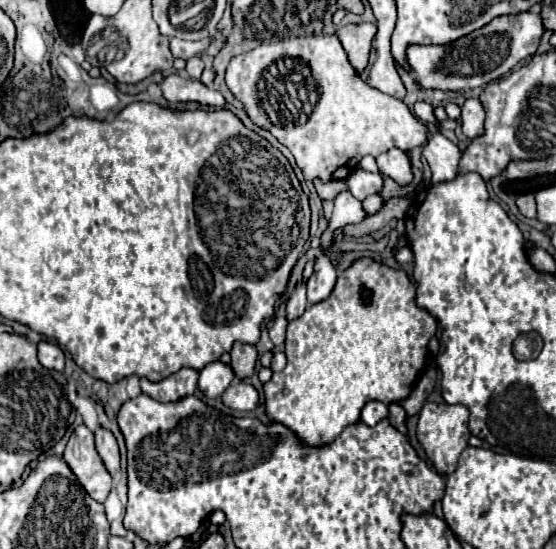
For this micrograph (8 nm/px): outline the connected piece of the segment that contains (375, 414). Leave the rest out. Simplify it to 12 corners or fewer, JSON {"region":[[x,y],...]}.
{"region":[[368,401],[362,421],[370,427],[388,417],[388,405]]}

